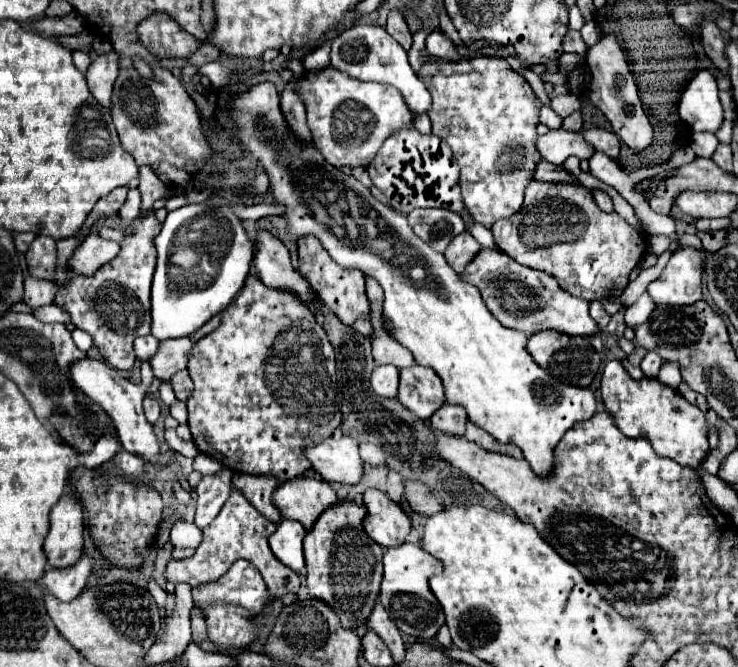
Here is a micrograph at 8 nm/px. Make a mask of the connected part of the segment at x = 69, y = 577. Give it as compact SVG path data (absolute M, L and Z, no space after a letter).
M83 553L81 559L75 565L65 567L65 569L51 569L51 571L47 571L37 581L37 585L47 589L49 593L53 593L61 601L71 601L85 587L91 571L93 571L93 557Z

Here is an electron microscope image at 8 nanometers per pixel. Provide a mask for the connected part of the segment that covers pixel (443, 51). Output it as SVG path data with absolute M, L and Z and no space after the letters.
M435 27L427 37L427 53L437 55L437 57L447 59L447 61L463 61L465 59L459 55L453 41L439 27Z

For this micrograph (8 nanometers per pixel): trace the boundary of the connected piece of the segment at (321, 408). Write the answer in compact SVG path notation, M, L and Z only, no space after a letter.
M247 275L243 289L237 293L237 297L227 305L227 309L221 313L221 325L199 339L191 353L189 353L189 363L187 371L195 383L193 395L187 399L187 409L189 409L189 429L193 435L193 441L197 449L209 457L215 457L221 463L227 463L225 467L231 469L233 473L249 473L249 475L273 475L279 481L289 481L297 475L303 475L311 463L303 457L303 437L327 437L331 435L339 423L341 423L341 411L337 405L337 369L335 369L335 351L333 345L327 341L327 335L323 327L319 325L311 305L301 301L295 293L283 291L283 289L271 289L259 281L255 275Z

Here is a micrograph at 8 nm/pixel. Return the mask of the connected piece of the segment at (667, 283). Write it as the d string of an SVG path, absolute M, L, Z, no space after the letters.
M677 249L647 293L655 305L691 305L701 299L701 249Z

